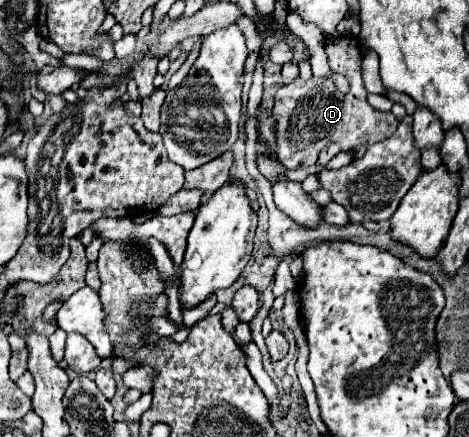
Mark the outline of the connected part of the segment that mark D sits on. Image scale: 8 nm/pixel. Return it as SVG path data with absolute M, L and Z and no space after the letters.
M340 36L334 42L326 44L328 64L334 74L342 74L350 82L350 90L344 94L336 88L330 76L318 78L312 76L308 80L296 78L294 82L280 86L276 92L274 114L278 120L278 152L276 158L286 168L308 168L316 164L318 154L322 148L330 144L338 144L346 152L354 152L358 146L378 144L390 138L396 128L398 120L392 112L380 112L372 108L366 100L368 92L362 84L362 50L360 40L354 36Z

